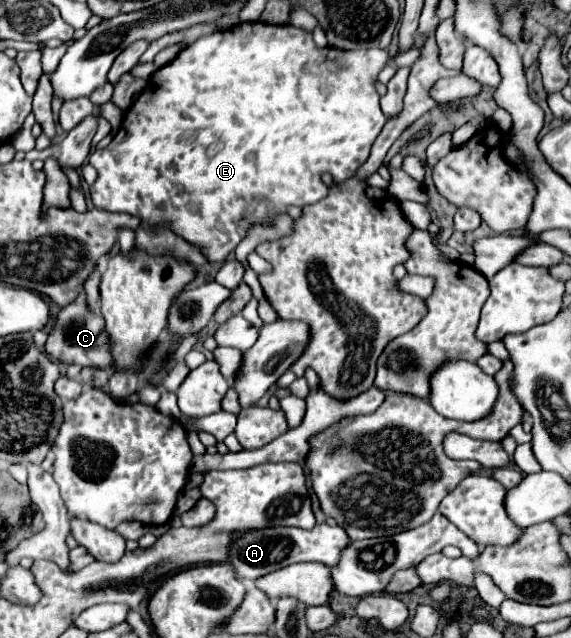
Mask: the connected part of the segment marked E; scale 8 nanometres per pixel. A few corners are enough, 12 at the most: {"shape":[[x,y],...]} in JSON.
{"shape":[[240,23],[156,69],[92,203],[224,261],[368,159],[384,49]]}

